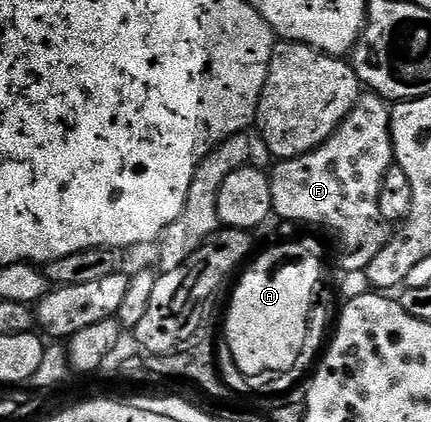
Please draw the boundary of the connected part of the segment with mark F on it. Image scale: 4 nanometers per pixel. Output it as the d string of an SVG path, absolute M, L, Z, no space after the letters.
M373 94L359 95L354 109L344 118L344 122L325 140L315 152L297 156L291 160L279 160L269 173L272 186L273 215L282 220L295 220L298 224L319 224L322 228L331 228L342 243L342 253L338 264L343 273L365 272L368 262L384 250L392 232L386 219L380 214L380 186L384 174L394 164L394 147L390 133L391 105L381 96Z

